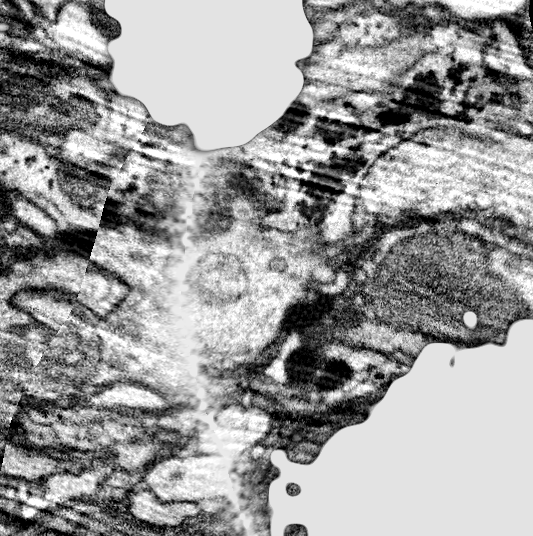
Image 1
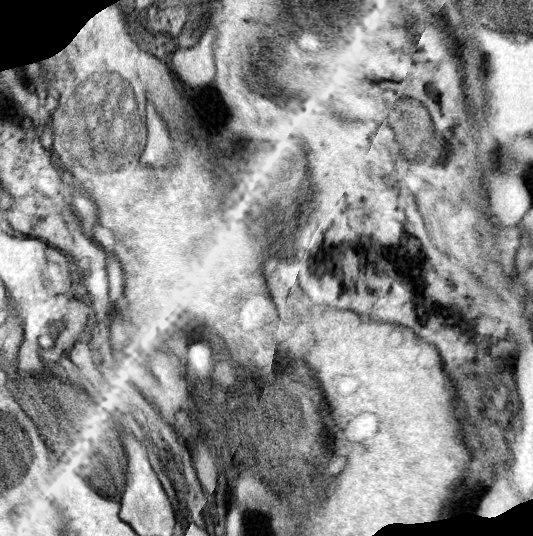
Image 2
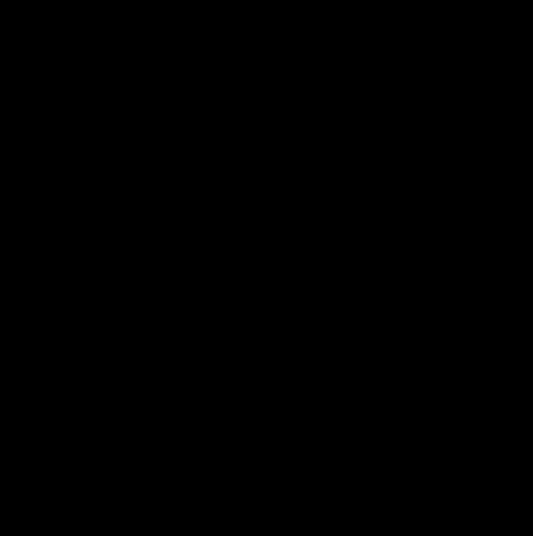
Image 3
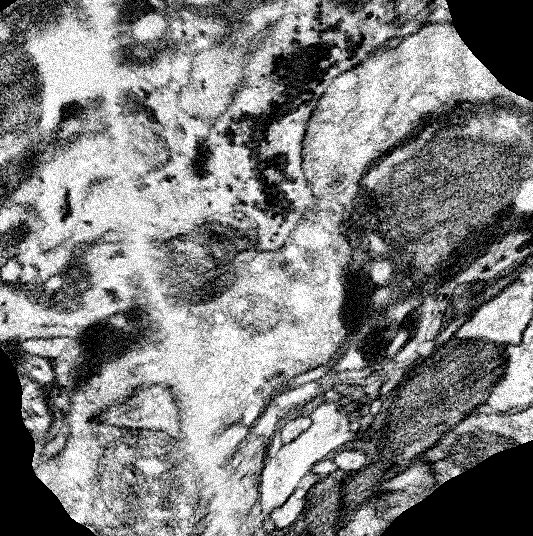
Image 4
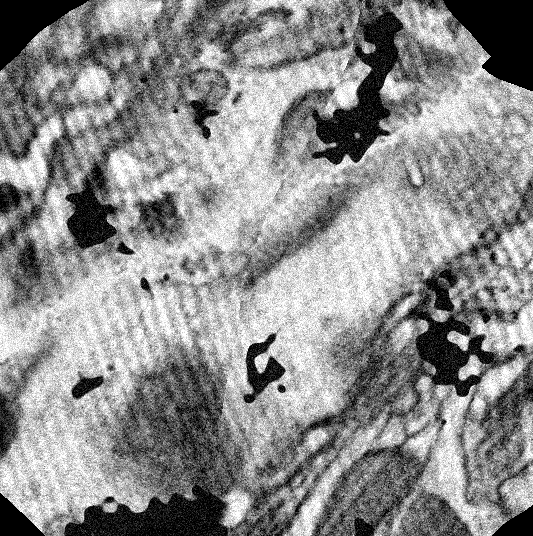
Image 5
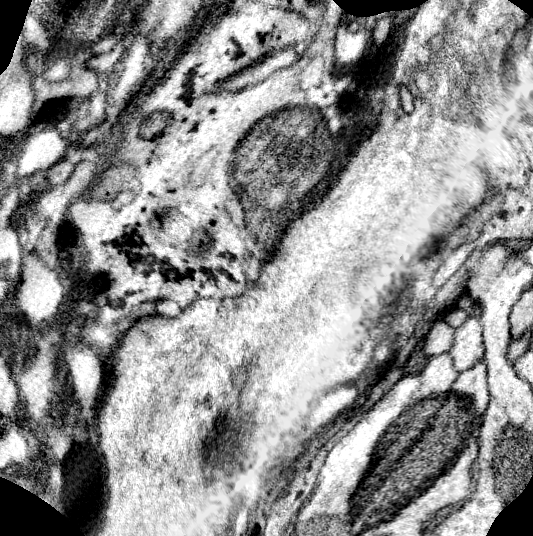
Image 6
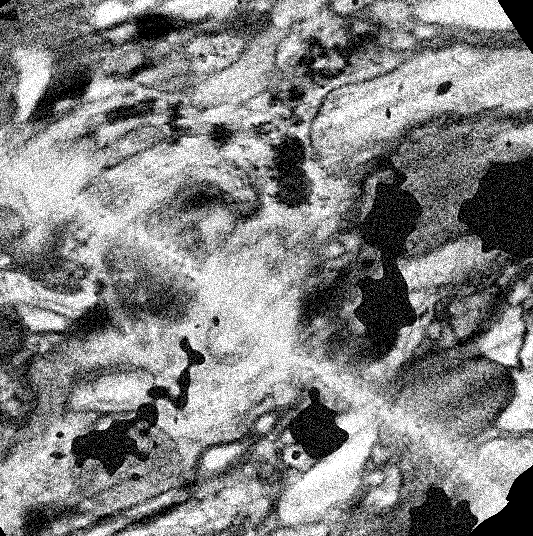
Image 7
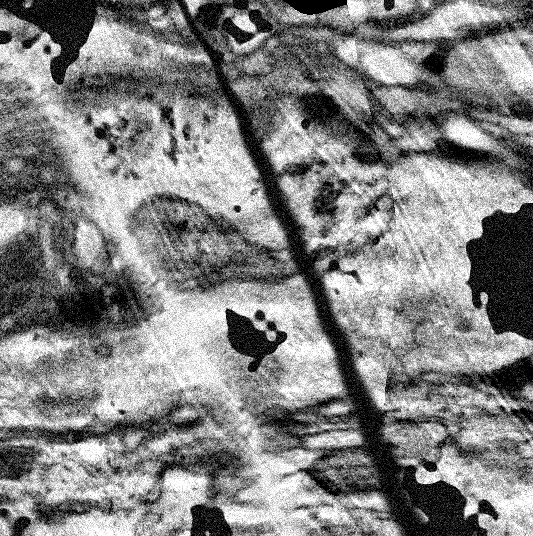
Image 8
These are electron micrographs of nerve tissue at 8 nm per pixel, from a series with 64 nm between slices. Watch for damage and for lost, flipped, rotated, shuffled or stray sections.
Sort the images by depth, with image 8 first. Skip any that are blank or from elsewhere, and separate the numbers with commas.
8, 6, 5, 2, 4, 1, 7

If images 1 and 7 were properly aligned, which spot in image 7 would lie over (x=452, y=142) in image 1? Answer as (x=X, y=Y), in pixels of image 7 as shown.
(x=357, y=92)

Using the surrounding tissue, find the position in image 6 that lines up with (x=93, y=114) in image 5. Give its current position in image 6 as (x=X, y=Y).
(x=47, y=175)

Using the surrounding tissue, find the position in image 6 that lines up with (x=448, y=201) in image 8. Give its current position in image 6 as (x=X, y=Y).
(x=153, y=392)

